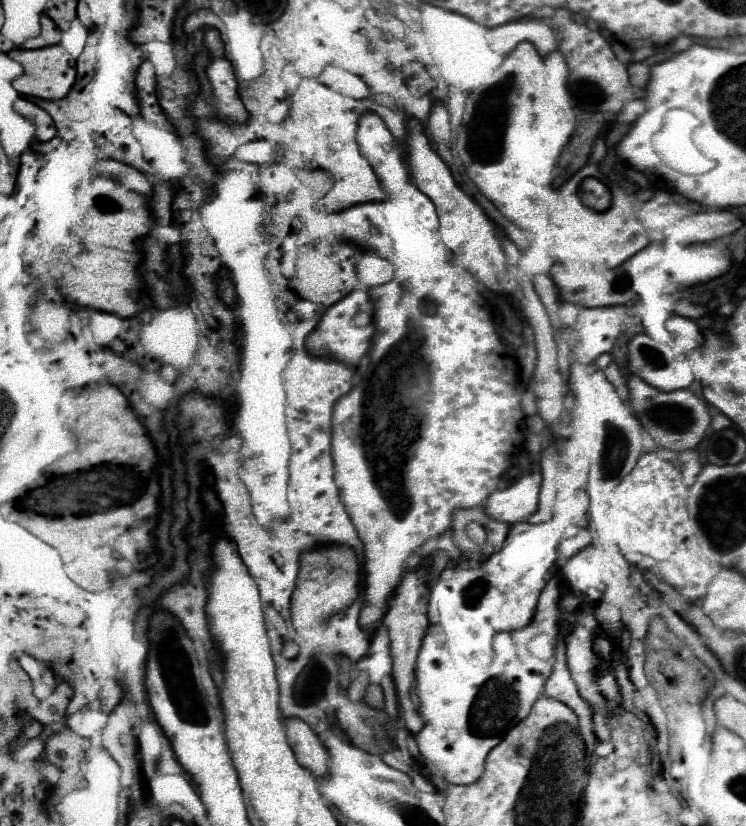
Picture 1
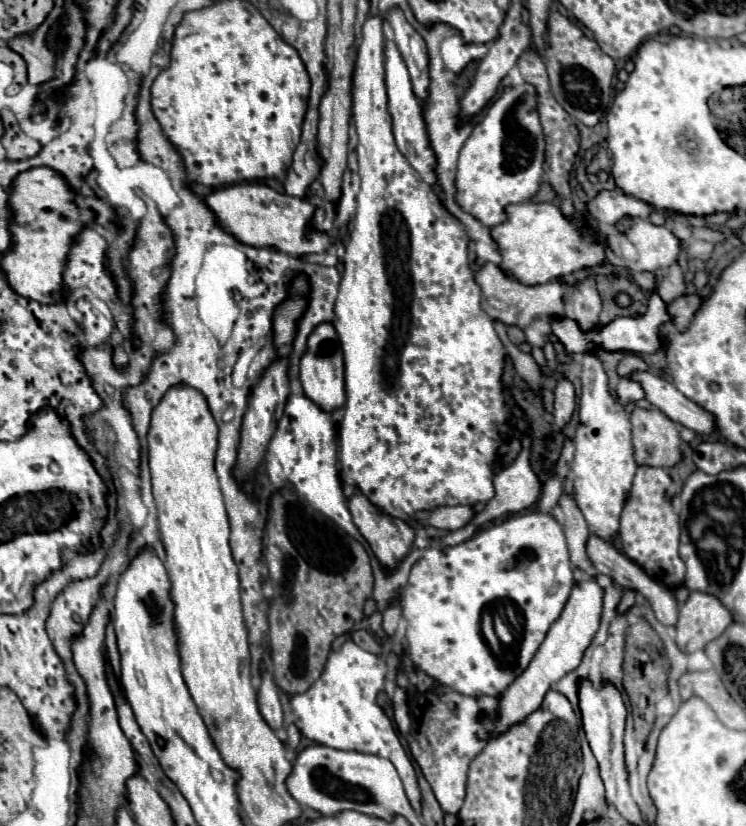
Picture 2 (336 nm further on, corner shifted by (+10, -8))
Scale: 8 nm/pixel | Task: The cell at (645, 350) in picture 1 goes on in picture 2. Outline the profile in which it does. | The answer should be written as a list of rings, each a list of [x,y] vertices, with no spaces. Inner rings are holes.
[[[621,380],[619,382],[619,386],[617,386],[617,400],[621,404],[637,402],[637,400],[643,400],[643,398],[645,398],[645,392],[643,392],[643,388],[637,382],[631,382],[631,380]]]

